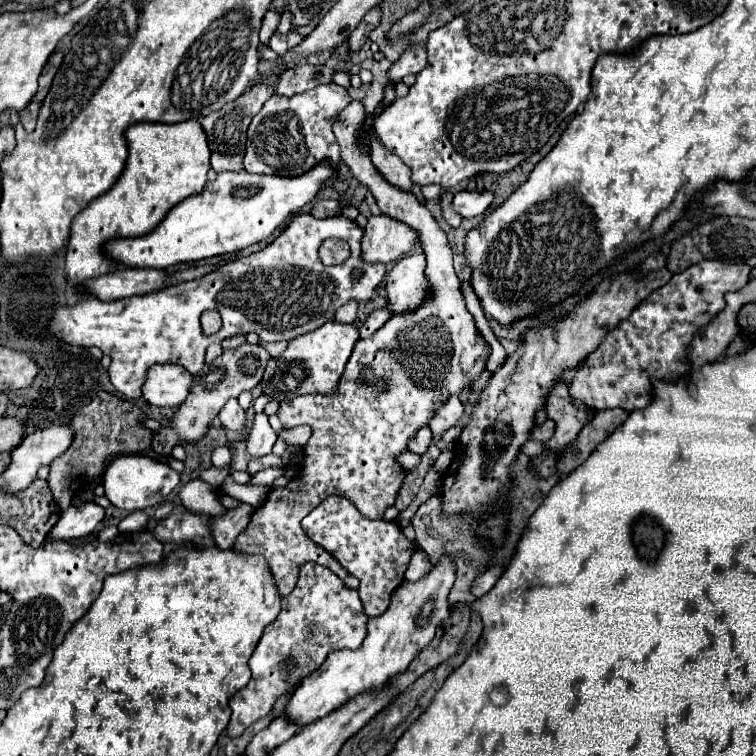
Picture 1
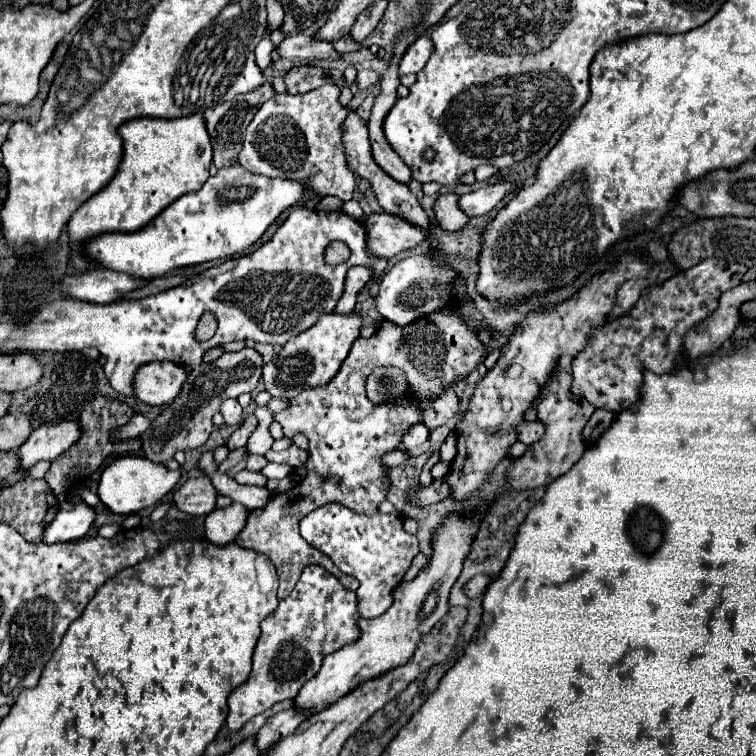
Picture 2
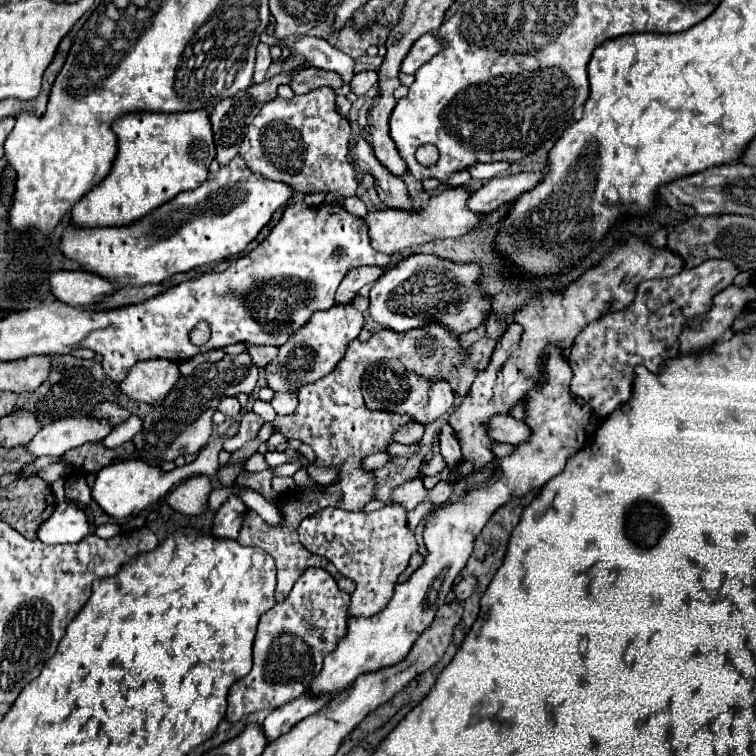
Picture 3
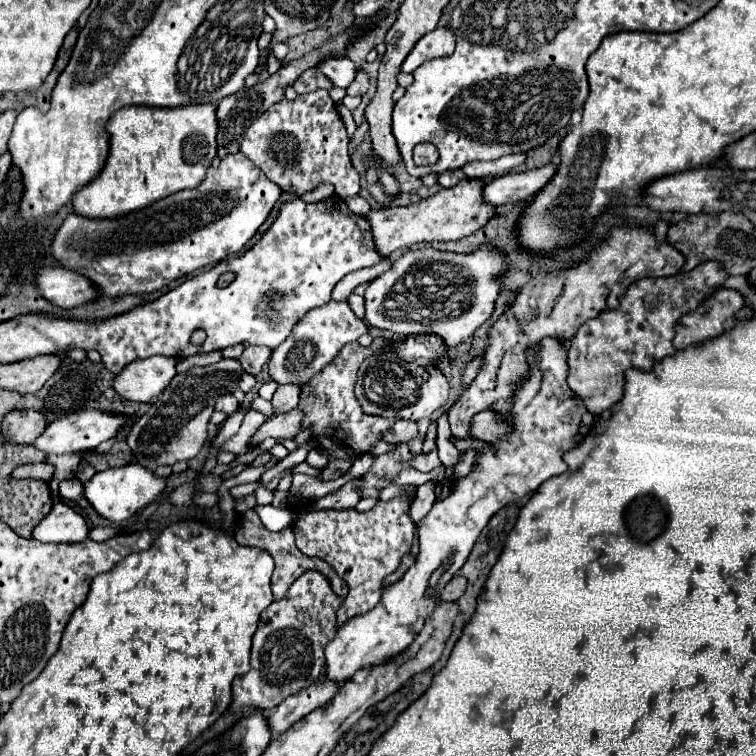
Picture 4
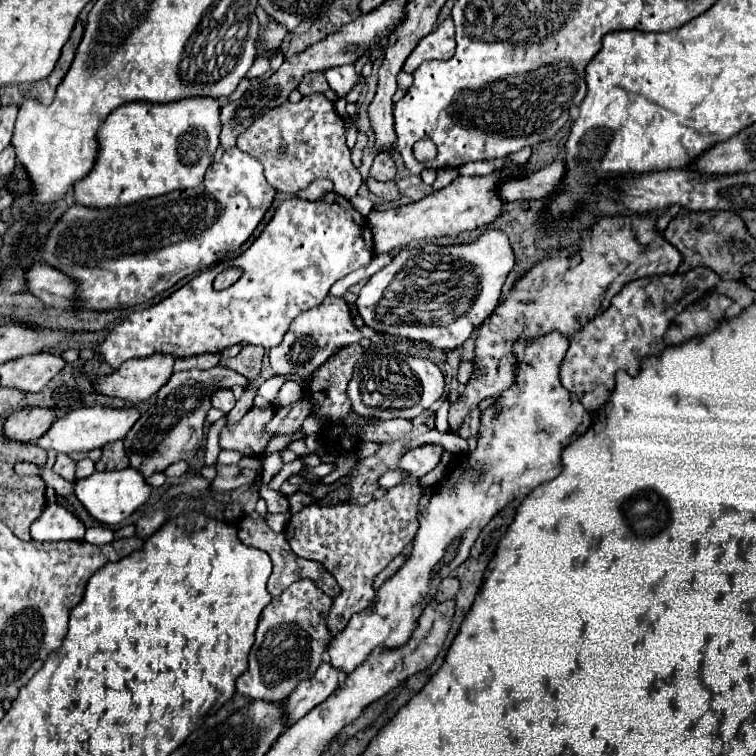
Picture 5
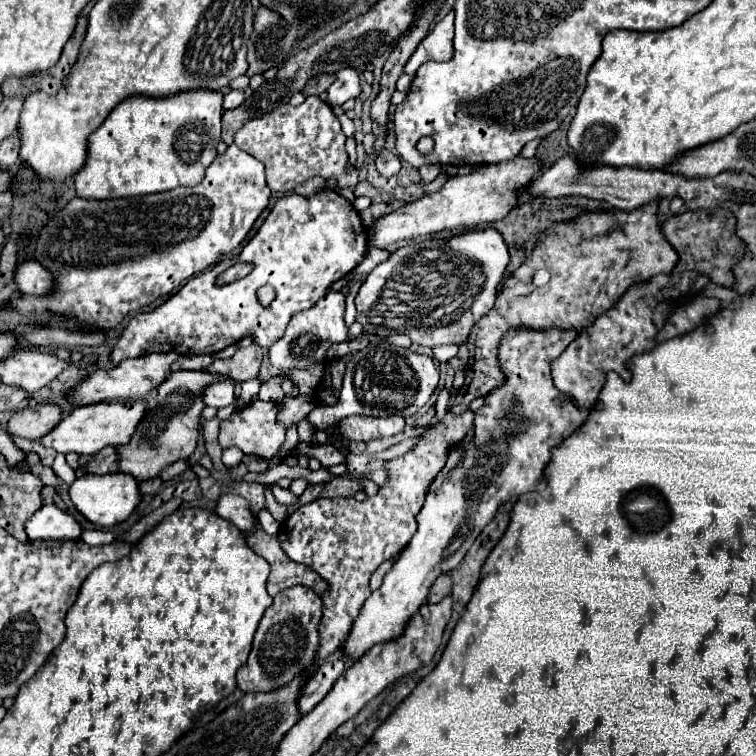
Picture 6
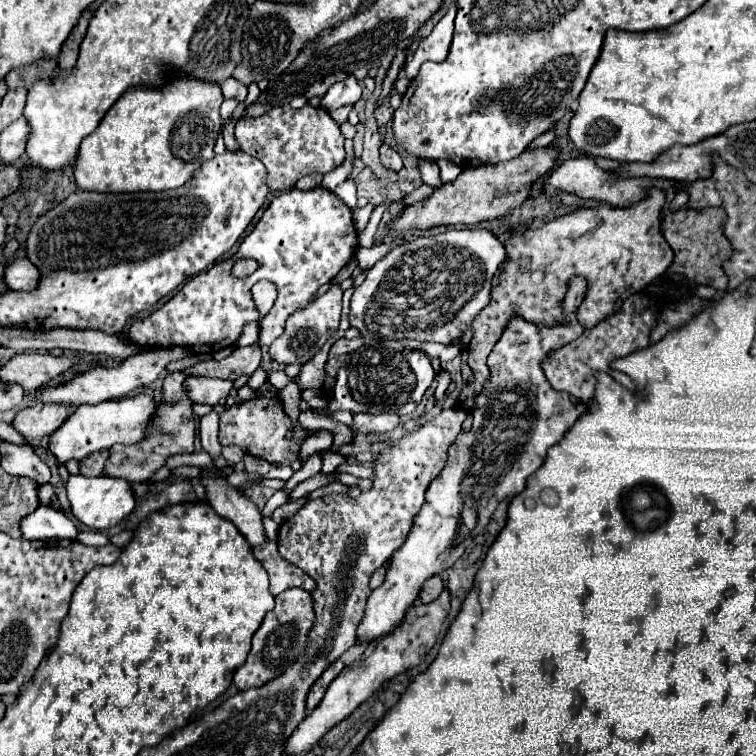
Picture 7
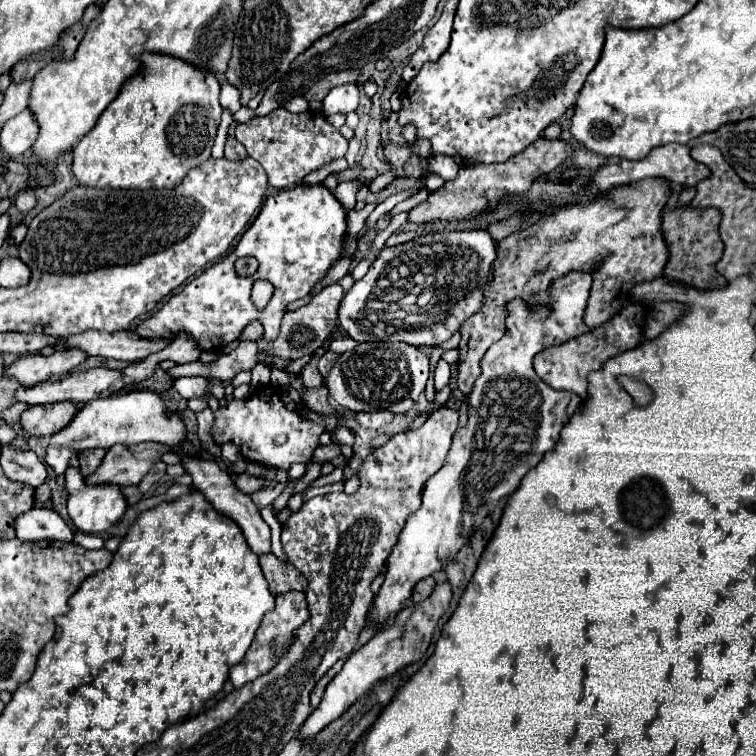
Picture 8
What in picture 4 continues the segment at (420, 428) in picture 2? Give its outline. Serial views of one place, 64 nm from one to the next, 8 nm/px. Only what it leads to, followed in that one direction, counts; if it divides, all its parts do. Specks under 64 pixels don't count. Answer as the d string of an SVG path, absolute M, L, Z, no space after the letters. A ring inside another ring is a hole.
M396 420L384 434L382 440L390 442L390 444L400 444L400 442L408 442L418 434L418 426L412 420Z

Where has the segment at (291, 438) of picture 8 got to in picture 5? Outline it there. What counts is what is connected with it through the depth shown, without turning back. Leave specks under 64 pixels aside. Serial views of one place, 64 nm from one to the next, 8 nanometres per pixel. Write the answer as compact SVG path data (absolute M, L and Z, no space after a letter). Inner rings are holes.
M252 406L236 424L226 424L220 432L220 448L238 450L244 456L262 456L274 434L266 432L266 424L274 416L274 406Z

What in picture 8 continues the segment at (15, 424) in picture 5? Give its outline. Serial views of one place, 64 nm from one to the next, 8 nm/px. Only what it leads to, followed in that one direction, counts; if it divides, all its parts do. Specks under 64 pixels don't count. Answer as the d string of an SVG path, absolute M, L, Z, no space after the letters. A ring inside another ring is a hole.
M56 402L56 404L44 404L44 406L30 406L22 414L22 428L28 436L52 436L54 432L60 432L80 410L80 404L76 402Z

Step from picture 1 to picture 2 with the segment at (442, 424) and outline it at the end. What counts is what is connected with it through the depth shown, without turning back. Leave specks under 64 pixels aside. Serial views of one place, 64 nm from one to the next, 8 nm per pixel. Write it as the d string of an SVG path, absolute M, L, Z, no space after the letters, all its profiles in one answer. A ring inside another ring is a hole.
M444 388L436 398L416 402L422 412L422 422L432 430L444 422L448 422L458 412L458 396L452 388Z

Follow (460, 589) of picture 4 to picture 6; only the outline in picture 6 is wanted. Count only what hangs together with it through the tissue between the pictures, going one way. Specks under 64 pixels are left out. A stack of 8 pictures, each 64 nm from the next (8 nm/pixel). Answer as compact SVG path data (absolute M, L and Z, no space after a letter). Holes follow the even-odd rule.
M438 576L438 580L434 580L430 592L428 592L428 602L440 602L444 596L448 596L452 592L452 580L450 576Z

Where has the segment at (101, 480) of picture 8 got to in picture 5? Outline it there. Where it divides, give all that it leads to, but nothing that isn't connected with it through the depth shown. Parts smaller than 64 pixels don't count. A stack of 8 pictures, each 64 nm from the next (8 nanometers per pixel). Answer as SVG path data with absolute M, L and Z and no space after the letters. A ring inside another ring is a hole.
M214 366L210 370L184 370L184 372L172 374L170 380L156 394L154 406L148 408L140 416L140 420L132 426L132 430L124 438L124 450L126 450L128 458L130 458L130 468L138 470L144 478L148 478L154 472L166 470L170 464L174 464L178 460L190 460L196 454L196 450L200 448L202 440L204 440L204 420L206 420L206 412L212 408L212 404L210 404L212 392L216 392L218 388L232 388L236 384L246 386L248 380L244 376L240 376L240 374L236 374L234 370L224 368L224 366Z

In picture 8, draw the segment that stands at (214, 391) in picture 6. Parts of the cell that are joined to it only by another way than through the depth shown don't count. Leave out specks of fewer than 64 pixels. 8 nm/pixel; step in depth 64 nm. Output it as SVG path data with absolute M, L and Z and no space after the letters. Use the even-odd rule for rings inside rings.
M190 376L190 378L178 378L174 382L174 388L180 392L182 398L190 400L190 398L198 398L204 396L206 392L206 380L202 376Z

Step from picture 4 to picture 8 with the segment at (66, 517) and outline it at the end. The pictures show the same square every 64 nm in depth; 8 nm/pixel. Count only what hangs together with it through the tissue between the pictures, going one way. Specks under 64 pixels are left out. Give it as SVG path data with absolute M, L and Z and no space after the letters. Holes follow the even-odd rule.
M32 508L20 514L14 520L16 536L24 542L38 542L38 540L62 540L72 542L72 530L68 524L50 508Z

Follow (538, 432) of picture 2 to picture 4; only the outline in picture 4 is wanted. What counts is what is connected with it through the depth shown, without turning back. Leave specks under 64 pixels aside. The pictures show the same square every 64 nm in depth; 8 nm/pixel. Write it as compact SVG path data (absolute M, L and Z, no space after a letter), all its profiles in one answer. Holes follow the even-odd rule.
M482 410L476 416L472 416L470 420L470 436L474 440L482 440L482 442L492 442L496 438L500 438L502 434L508 432L508 424L500 422L500 416L492 410Z

